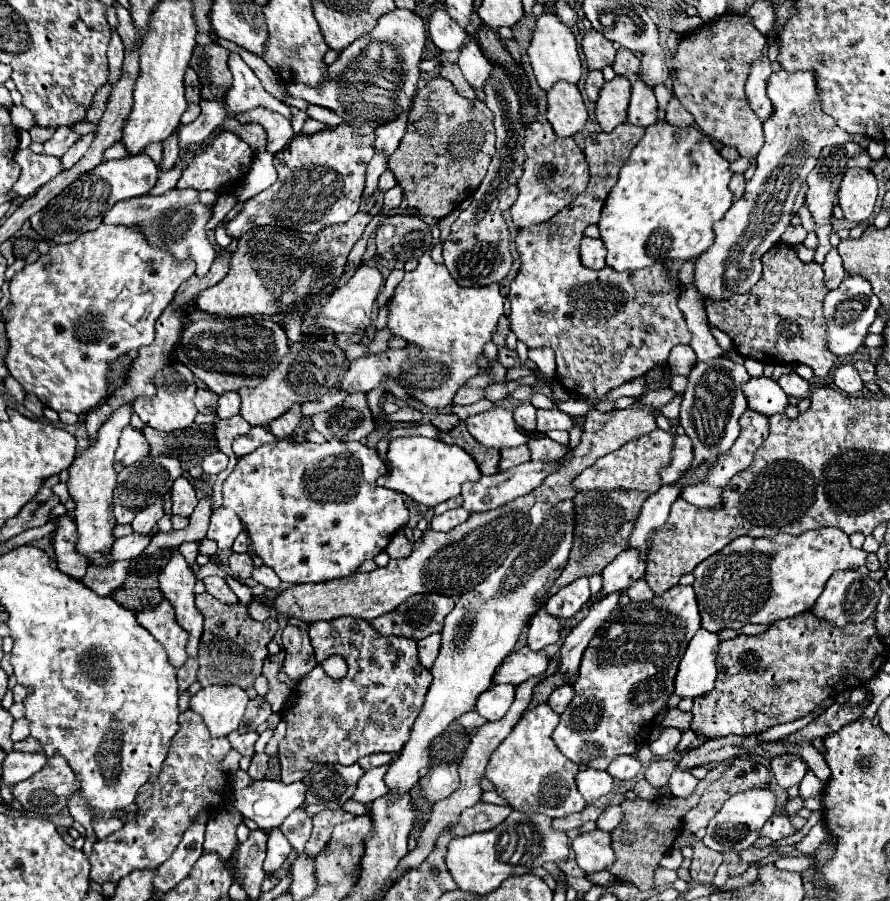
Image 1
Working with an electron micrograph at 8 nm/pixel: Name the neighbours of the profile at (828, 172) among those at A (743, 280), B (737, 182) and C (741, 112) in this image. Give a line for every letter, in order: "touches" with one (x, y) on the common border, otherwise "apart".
A: touches (815, 163)
B: apart
C: apart

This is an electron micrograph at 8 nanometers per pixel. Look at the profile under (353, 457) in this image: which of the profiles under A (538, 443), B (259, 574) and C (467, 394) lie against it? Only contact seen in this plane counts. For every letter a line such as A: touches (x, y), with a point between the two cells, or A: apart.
A: apart
B: touches (273, 570)
C: apart

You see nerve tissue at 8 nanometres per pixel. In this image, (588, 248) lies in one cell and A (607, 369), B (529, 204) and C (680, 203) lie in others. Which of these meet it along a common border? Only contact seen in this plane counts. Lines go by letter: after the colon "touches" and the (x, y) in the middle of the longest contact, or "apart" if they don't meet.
A: touches (582, 262)
B: apart
C: touches (605, 249)

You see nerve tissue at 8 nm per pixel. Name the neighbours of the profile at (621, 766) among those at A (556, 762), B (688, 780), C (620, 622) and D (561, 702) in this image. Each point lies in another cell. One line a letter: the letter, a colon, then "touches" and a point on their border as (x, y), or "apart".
A: apart
B: apart
C: touches (620, 755)
D: apart

